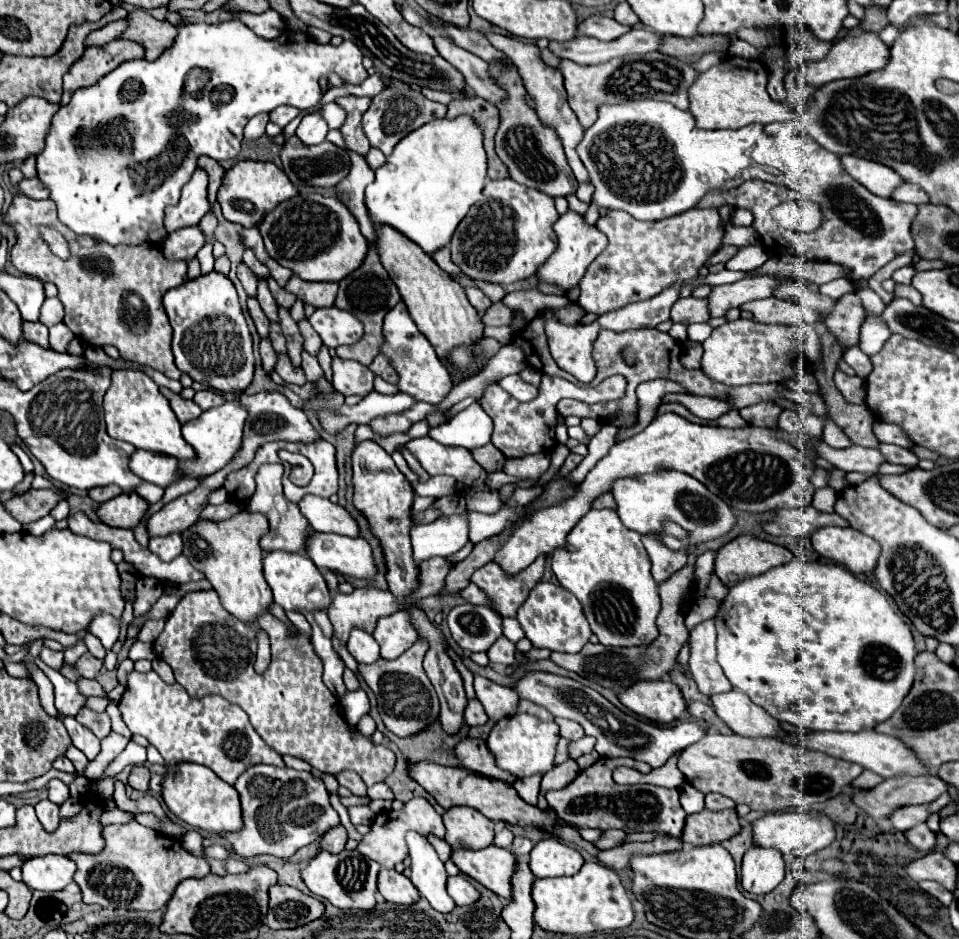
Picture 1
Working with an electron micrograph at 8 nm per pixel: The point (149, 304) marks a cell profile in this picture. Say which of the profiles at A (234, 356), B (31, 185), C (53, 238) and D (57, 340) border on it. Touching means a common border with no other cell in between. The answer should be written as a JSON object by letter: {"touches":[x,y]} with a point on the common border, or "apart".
{"A":{"touches":[171,325]},"B":{"touches":[32,198]},"C":{"touches":[48,243]},"D":{"touches":[69,328]}}

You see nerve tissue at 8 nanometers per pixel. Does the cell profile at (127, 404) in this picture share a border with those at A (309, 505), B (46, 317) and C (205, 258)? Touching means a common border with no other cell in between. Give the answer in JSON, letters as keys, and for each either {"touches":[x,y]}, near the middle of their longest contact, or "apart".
{"A":"apart","B":"apart","C":"apart"}

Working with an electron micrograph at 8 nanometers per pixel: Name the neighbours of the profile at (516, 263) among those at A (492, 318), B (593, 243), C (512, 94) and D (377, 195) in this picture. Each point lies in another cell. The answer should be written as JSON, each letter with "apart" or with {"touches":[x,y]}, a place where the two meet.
{"A":"apart","B":{"touches":[555,248]},"C":{"touches":[531,187]},"D":{"touches":[468,211]}}

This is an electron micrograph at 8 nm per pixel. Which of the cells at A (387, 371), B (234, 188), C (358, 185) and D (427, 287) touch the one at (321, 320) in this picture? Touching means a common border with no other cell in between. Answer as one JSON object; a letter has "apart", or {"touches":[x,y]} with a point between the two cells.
{"A":"apart","B":"apart","C":"apart","D":"apart"}

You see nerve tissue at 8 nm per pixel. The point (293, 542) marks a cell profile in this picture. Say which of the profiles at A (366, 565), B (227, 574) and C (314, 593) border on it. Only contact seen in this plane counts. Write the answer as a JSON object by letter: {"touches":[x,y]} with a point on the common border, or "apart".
{"A":{"touches":[307,541]},"B":{"touches":[268,524]},"C":{"touches":[284,551]}}

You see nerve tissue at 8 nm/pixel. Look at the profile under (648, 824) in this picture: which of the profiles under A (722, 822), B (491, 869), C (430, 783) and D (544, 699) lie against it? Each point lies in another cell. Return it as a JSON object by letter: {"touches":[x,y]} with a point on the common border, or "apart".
{"A":{"touches":[683,825]},"B":"apart","C":{"touches":[556,813]},"D":{"touches":[630,758]}}

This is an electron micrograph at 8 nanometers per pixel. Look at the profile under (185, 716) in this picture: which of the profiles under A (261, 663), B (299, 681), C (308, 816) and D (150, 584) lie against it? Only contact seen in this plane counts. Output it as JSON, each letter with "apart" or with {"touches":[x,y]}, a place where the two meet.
{"A":"apart","B":{"touches":[234,704]},"C":{"touches":[258,764]},"D":"apart"}

